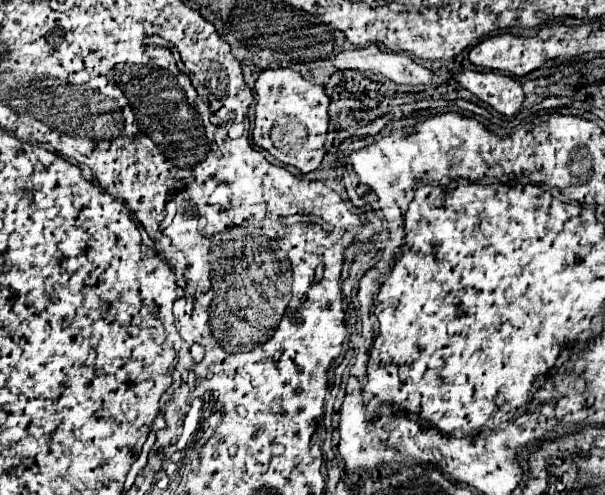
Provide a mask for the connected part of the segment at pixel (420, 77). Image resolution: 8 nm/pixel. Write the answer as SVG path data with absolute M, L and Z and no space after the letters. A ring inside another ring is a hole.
M371 44L367 48L343 50L335 56L333 66L337 70L373 70L397 84L411 86L427 84L434 76L432 71L417 64L405 53L383 52L377 44Z

